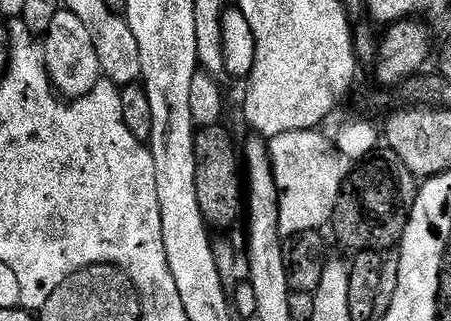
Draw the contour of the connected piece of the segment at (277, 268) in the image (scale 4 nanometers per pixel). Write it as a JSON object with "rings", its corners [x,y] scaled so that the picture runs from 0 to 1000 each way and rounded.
{"rings":[[[559,427],[541,452],[537,502],[537,589],[550,598],[550,782],[545,813],[594,813],[594,875],[639,875],[625,729],[616,707],[621,611],[603,542],[603,498],[594,489],[594,439]]]}

